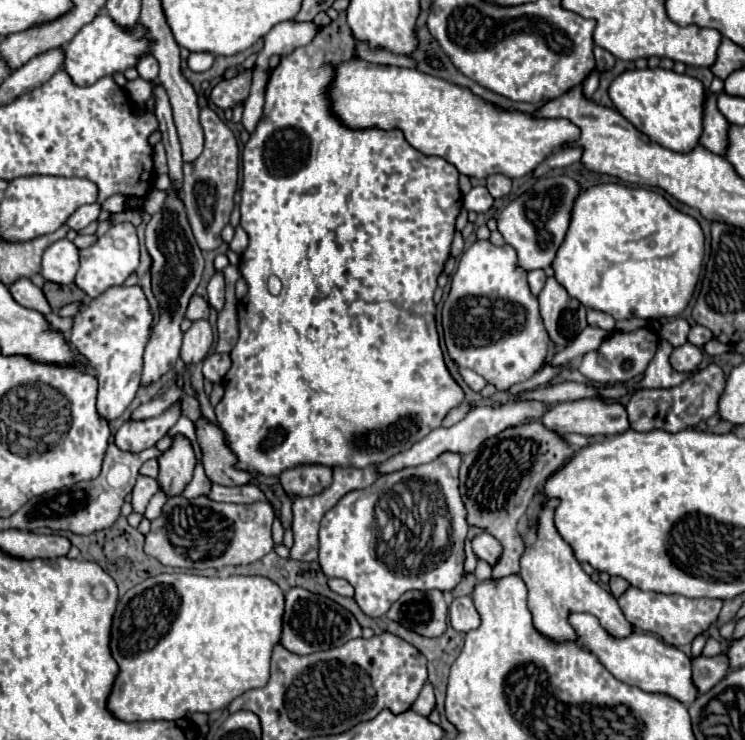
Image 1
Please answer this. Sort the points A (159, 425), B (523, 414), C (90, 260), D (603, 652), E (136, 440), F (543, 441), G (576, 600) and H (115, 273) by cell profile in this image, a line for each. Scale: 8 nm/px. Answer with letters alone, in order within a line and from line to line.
A E
B
C H
D
F
G

